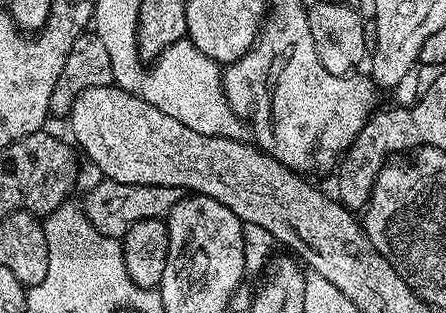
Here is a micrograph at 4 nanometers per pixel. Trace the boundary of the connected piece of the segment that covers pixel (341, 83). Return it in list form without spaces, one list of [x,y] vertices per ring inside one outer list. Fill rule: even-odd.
[[[314,38],[294,40],[290,52],[266,76],[266,122],[253,122],[250,134],[256,138],[255,145],[265,150],[272,158],[277,158],[283,166],[297,172],[308,172],[317,162],[328,166],[332,157],[343,155],[355,140],[354,132],[362,125],[360,104],[366,90],[374,90],[373,83],[367,77],[334,76],[322,68]]]

